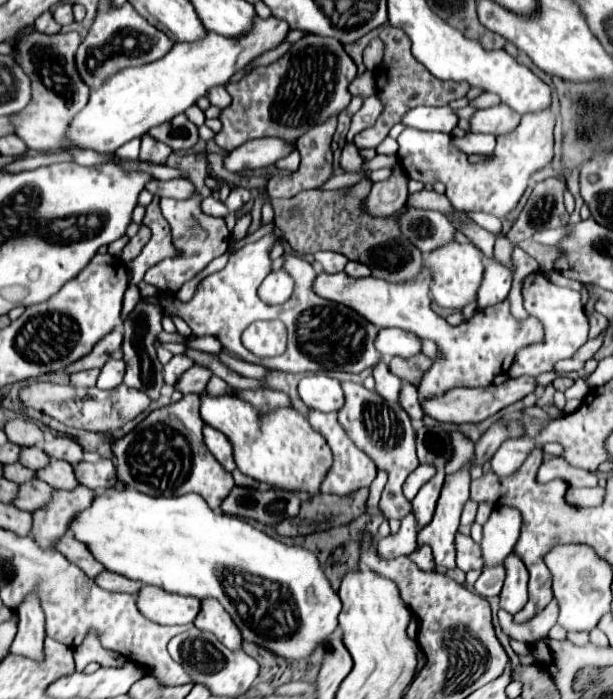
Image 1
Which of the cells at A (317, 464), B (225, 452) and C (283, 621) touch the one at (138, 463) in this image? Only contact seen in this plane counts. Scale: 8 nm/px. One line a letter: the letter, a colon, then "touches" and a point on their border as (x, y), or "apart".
A: touches (199, 409)
B: touches (212, 453)
C: touches (177, 496)

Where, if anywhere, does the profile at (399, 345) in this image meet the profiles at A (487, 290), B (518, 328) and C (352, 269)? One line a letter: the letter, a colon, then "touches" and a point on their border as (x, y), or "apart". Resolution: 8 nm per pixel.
A: apart
B: touches (402, 328)
C: apart

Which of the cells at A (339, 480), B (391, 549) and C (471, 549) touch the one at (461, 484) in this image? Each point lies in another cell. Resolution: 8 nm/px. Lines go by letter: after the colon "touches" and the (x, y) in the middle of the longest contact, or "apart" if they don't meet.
A: apart
B: touches (417, 536)
C: touches (455, 549)

